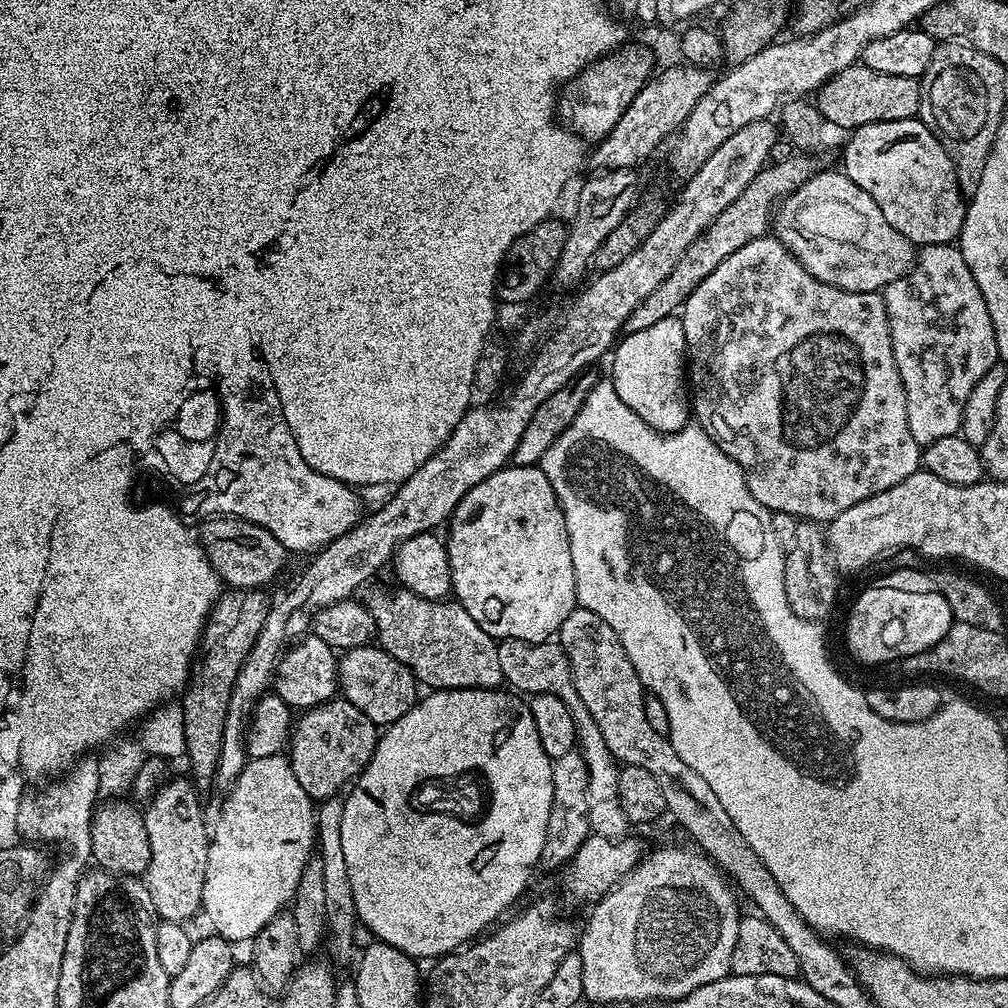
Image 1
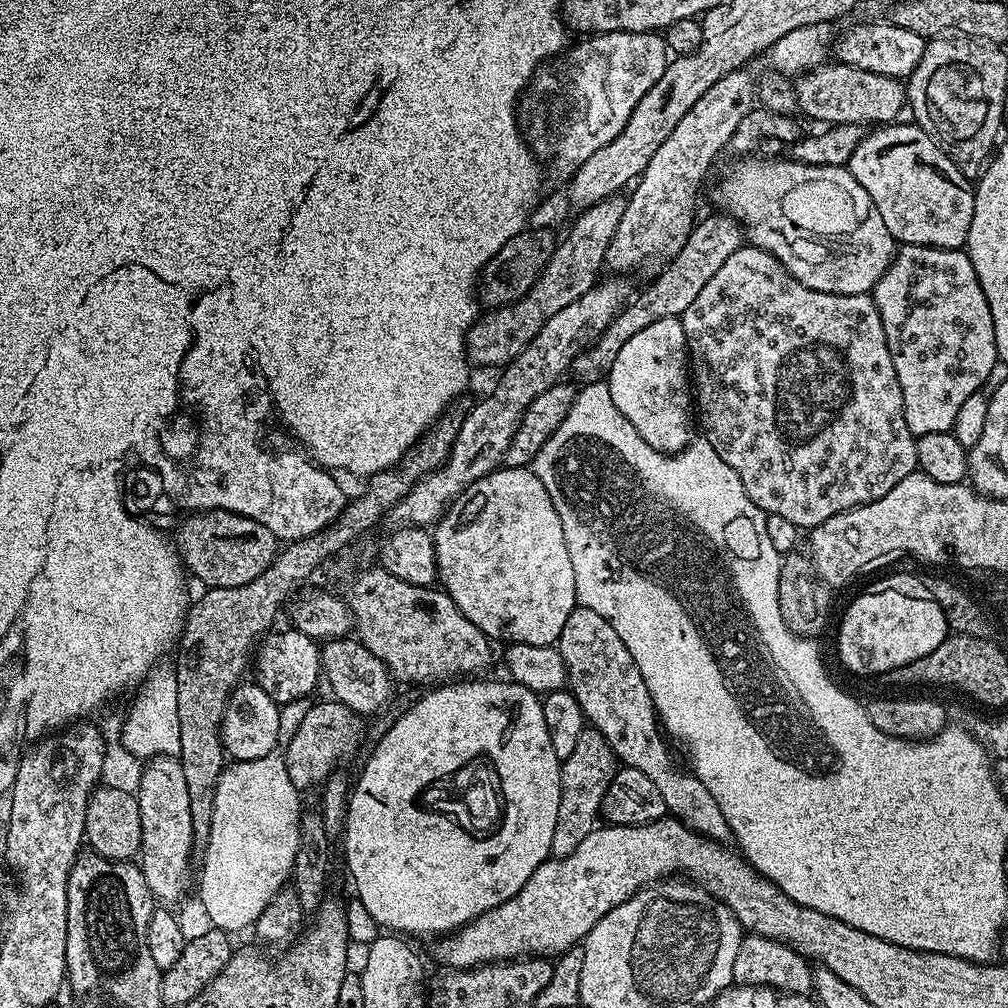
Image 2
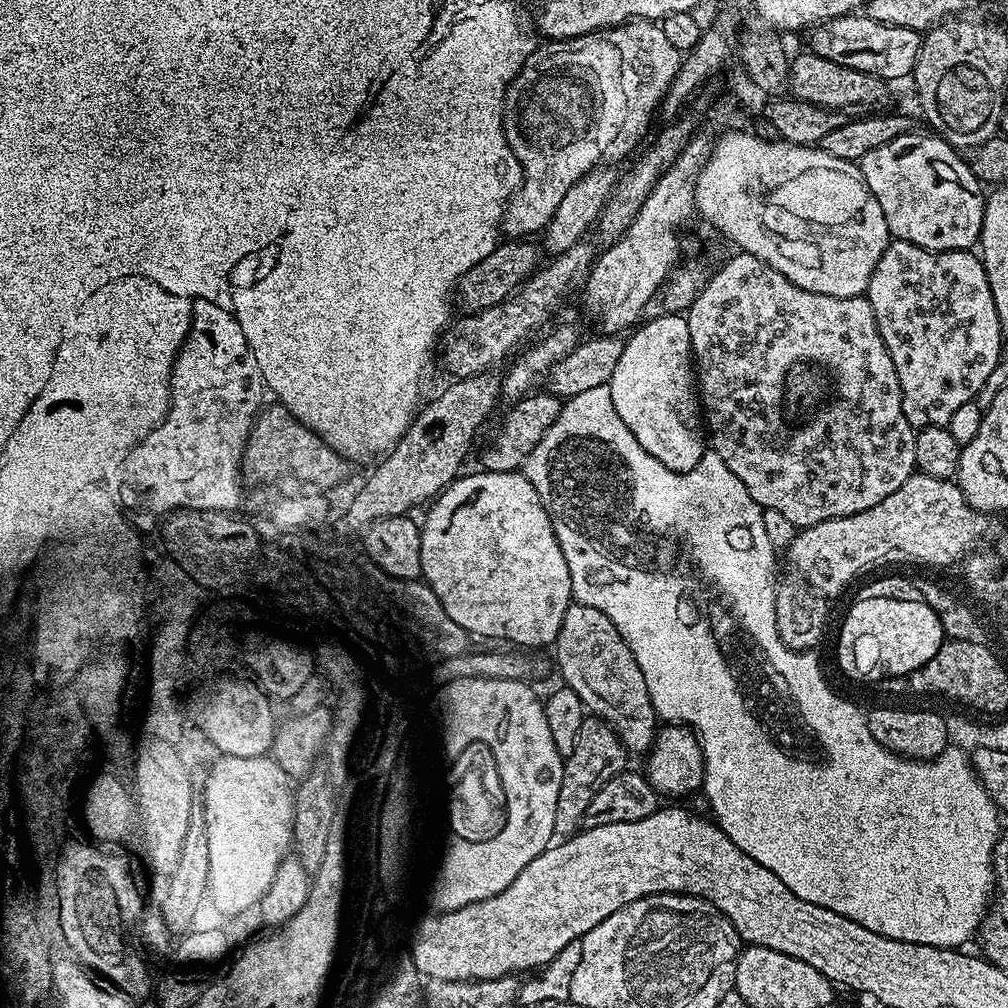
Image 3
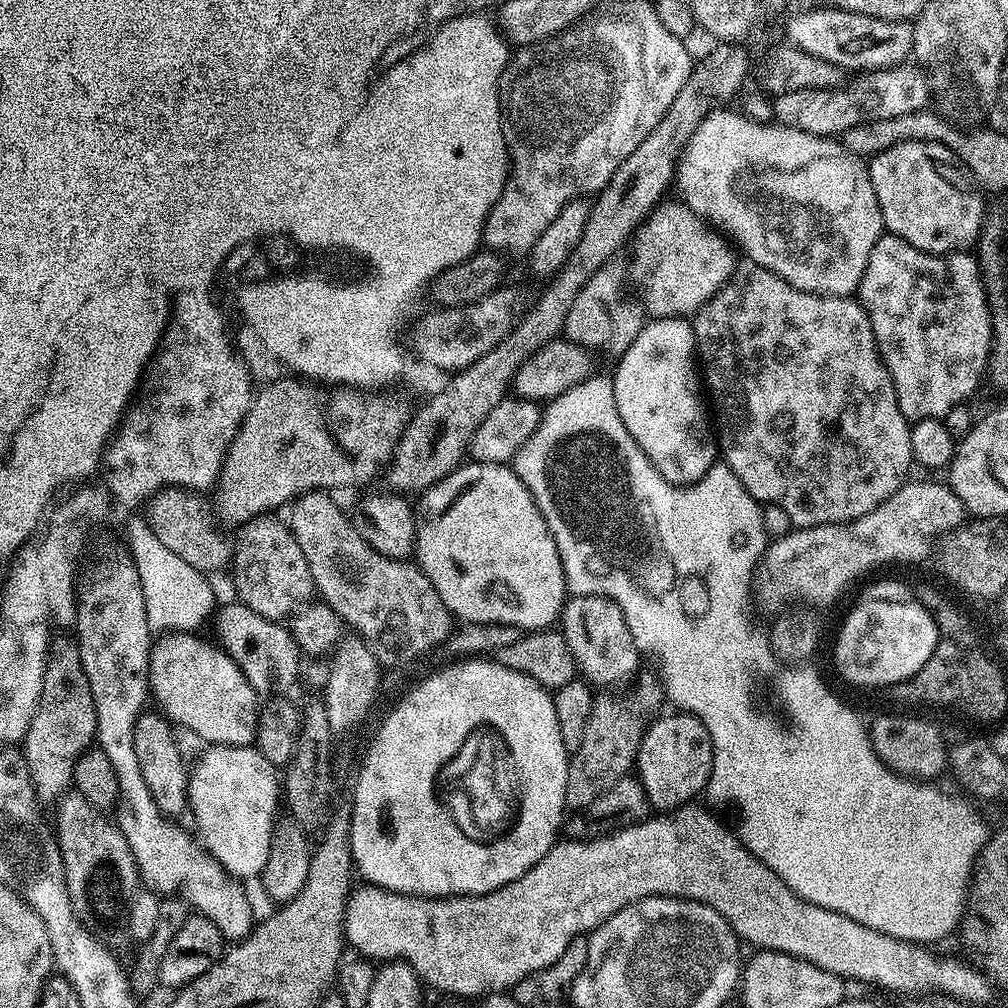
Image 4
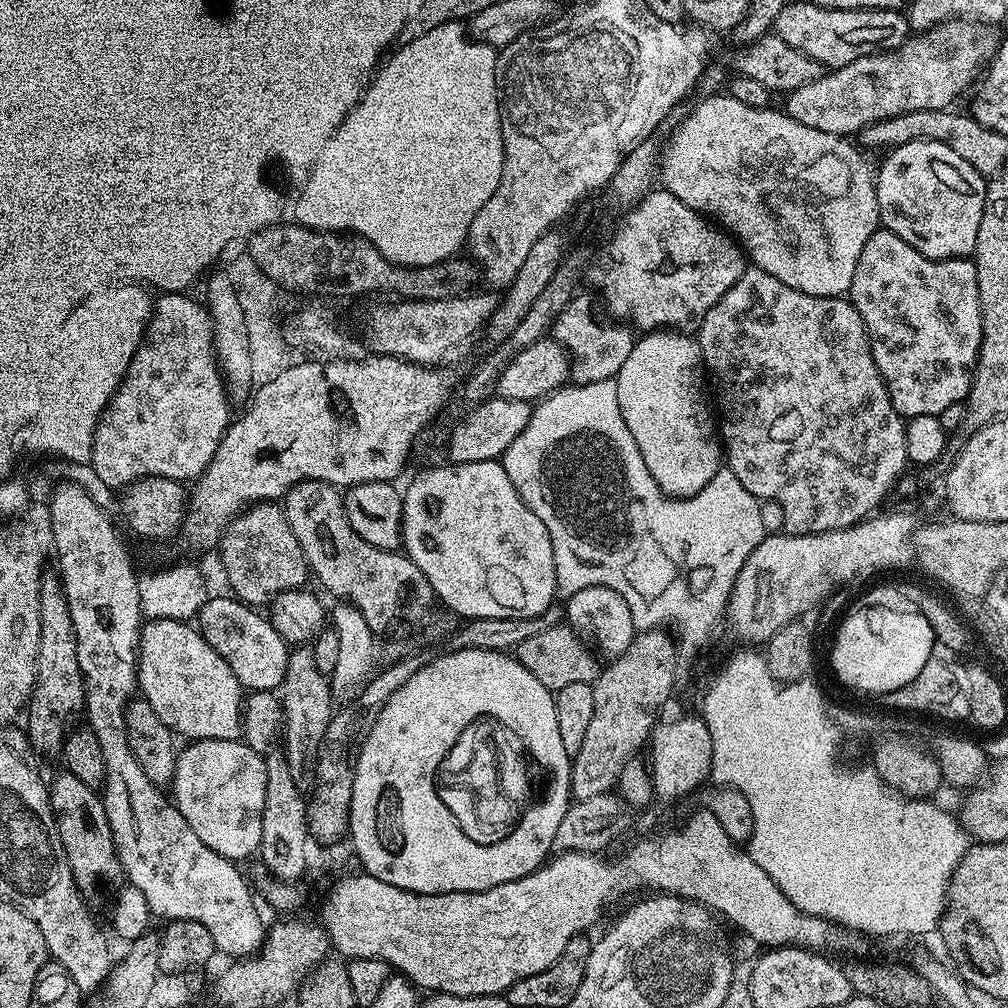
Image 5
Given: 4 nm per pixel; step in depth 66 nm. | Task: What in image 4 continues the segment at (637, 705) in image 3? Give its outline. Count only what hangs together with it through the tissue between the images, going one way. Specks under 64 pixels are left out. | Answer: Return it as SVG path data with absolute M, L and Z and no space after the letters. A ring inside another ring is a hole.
M569 595L564 601L558 624L577 673L593 689L620 690L635 681L642 668L642 653L636 649L626 618L613 600L605 596Z

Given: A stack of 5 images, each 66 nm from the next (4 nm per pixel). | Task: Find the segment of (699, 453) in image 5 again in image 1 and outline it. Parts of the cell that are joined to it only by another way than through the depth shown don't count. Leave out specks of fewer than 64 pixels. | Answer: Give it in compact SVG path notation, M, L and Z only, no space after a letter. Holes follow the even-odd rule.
M673 314L646 330L627 333L611 353L610 379L616 393L654 430L677 432L690 420L690 388L686 380L684 321Z

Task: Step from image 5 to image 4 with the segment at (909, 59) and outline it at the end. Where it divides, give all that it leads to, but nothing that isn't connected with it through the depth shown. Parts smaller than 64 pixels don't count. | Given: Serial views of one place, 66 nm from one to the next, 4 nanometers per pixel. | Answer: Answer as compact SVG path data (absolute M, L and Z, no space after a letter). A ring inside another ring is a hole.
M897 66L895 68L874 68L871 70L861 71L859 74L847 81L843 86L839 88L833 88L832 91L827 92L826 90L790 90L790 94L782 94L773 99L772 106L774 110L774 117L777 123L782 125L790 126L792 129L804 130L806 133L818 134L819 137L841 137L846 130L853 129L854 126L860 126L863 122L876 122L879 119L894 118L895 115L910 114L911 111L916 109L922 109L929 105L930 102L930 80L926 75L925 69L920 66Z

